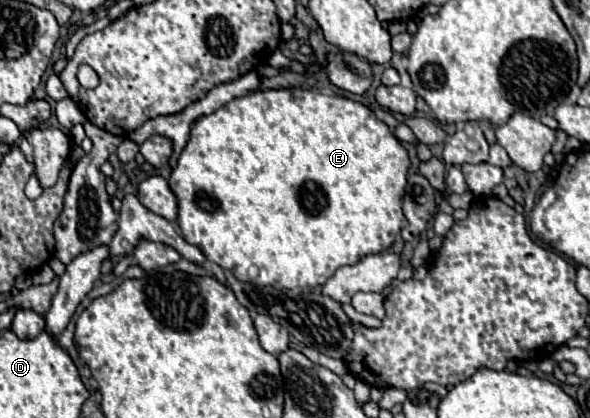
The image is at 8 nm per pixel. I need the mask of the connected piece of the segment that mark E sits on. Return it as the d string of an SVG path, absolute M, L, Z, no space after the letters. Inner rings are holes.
M266 89L236 97L194 123L192 139L188 139L186 147L180 153L178 165L170 175L170 189L178 197L178 225L184 239L198 245L208 261L232 271L234 277L238 277L240 281L250 281L254 285L272 285L276 289L316 287L324 285L338 267L354 265L362 257L386 251L394 243L396 235L406 225L406 217L402 213L402 195L406 187L408 167L408 151L394 137L390 127L382 123L366 105L346 97L322 95L310 89Z

